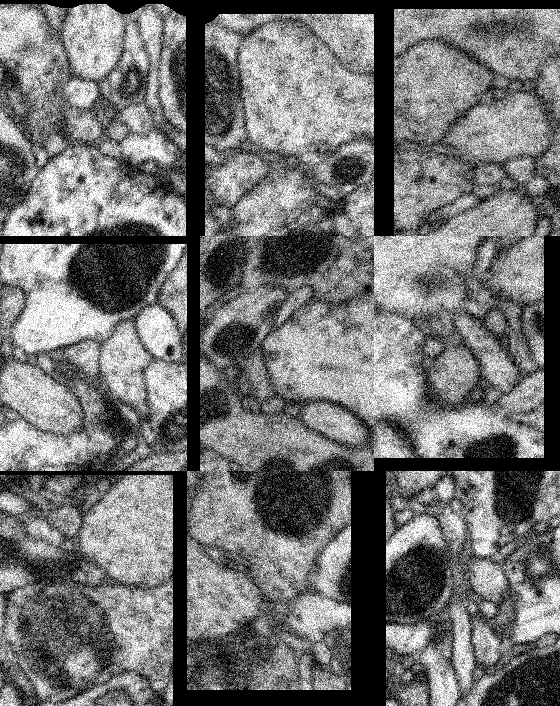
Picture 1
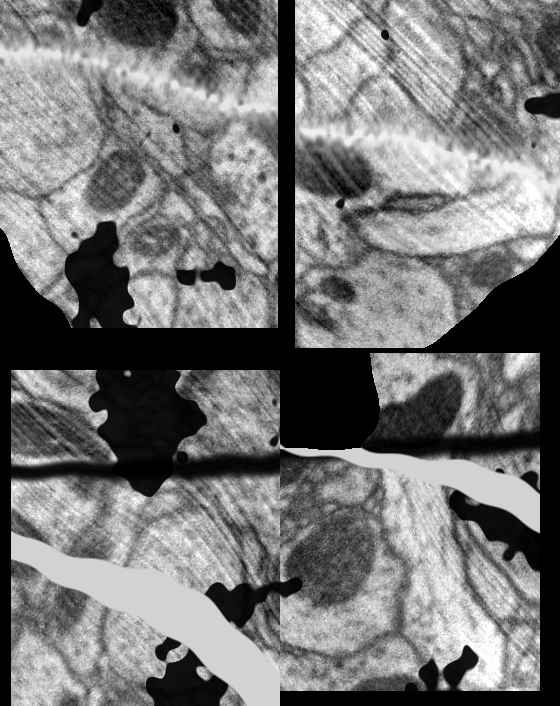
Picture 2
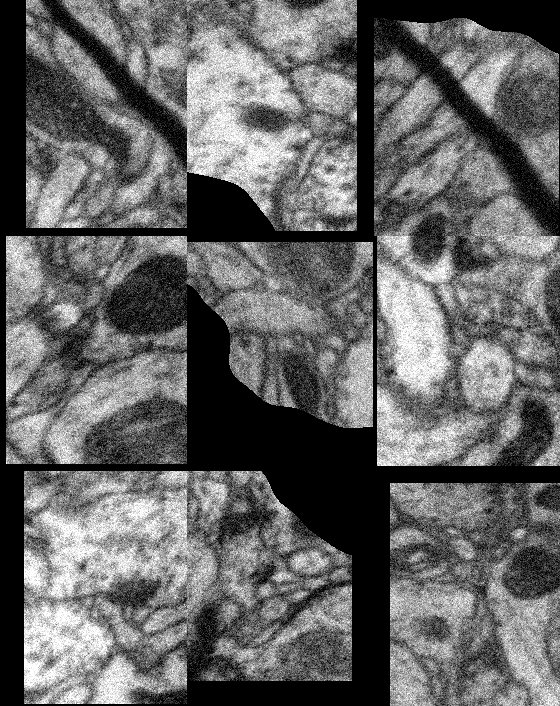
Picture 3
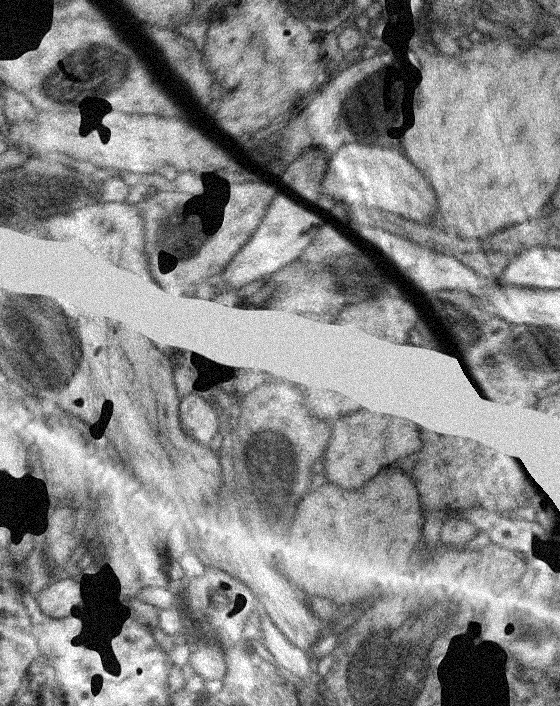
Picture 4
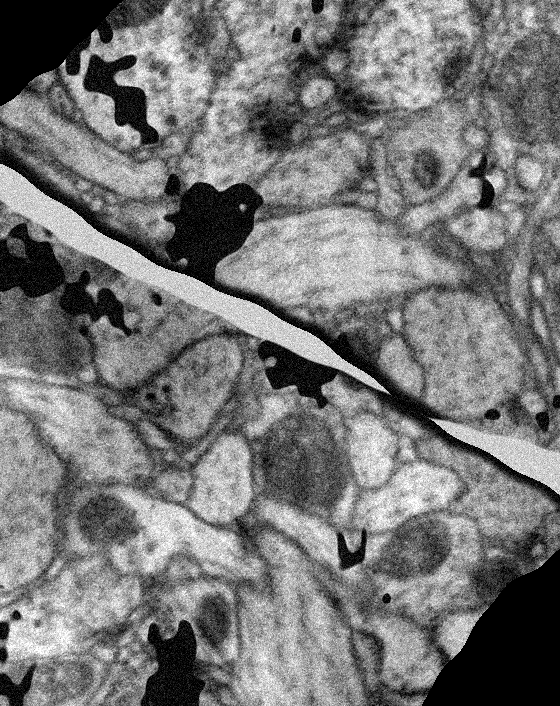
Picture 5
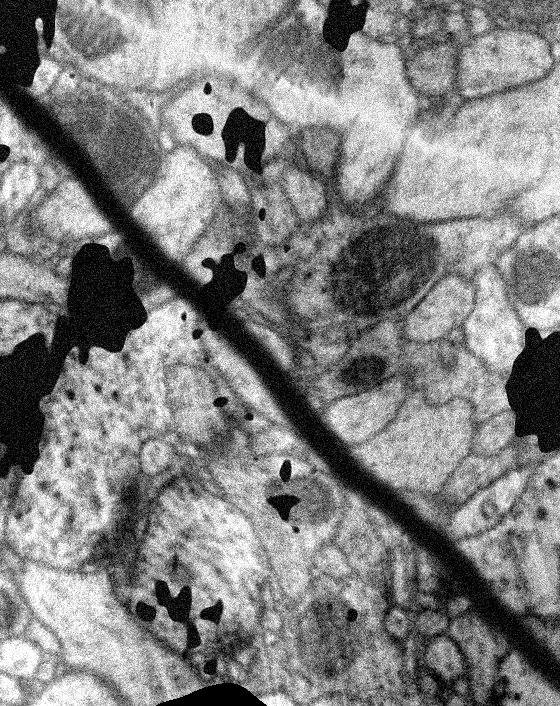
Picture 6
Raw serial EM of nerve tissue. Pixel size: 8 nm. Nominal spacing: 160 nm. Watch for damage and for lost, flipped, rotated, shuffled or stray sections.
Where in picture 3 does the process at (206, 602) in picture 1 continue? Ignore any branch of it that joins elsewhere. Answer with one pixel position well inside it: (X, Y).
(337, 662)

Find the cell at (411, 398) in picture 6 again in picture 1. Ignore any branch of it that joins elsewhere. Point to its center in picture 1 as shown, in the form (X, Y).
(148, 521)

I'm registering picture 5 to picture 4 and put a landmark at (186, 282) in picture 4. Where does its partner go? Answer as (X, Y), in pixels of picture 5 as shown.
(212, 360)

